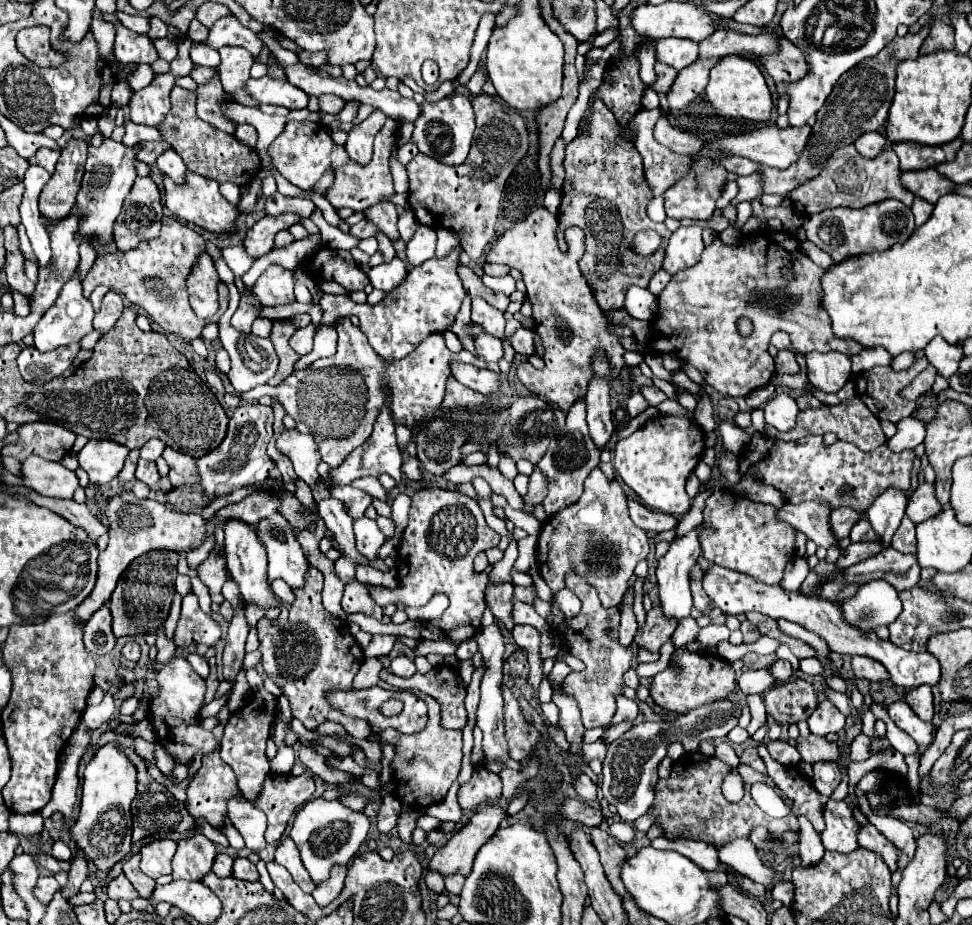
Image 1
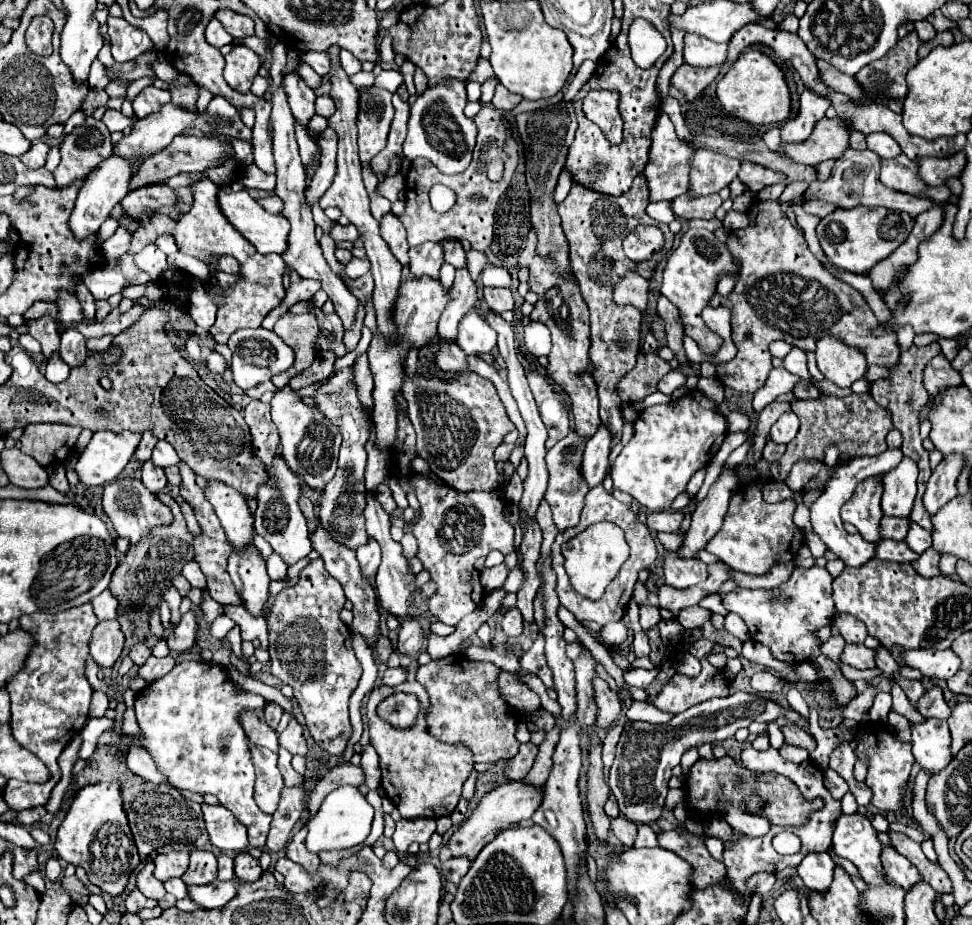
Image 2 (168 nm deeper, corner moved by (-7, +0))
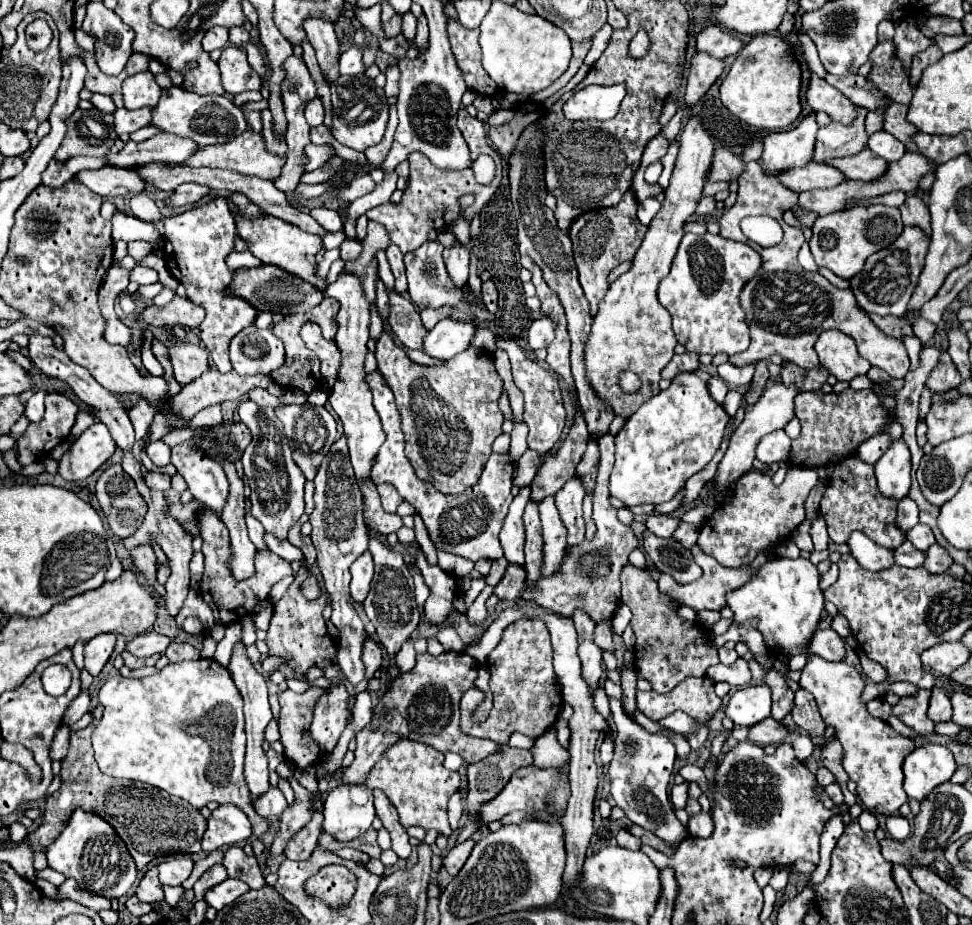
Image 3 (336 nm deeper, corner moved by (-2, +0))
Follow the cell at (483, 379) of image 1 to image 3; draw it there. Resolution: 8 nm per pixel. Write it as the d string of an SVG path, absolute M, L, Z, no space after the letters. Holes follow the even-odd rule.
M388 291L388 295L390 295L388 327L404 347L424 351L424 337L428 335L428 329L422 325L416 305L398 293Z

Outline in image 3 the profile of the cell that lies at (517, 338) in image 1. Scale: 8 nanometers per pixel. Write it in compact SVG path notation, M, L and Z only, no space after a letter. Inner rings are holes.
M540 317L540 319L532 321L532 325L528 329L528 345L534 351L548 347L548 343L552 343L552 339L554 339L554 323L552 323L552 319Z

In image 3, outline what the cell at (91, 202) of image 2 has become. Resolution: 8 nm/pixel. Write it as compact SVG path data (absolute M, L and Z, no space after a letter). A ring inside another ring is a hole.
M158 133L146 141L126 141L118 153L108 153L106 161L110 167L136 167L152 161L160 163L184 163L188 155L196 151L196 143L180 139L176 135Z

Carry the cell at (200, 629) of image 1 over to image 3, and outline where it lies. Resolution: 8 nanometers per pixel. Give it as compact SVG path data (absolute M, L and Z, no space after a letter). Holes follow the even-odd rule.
M150 631L150 633L144 633L144 635L134 637L134 639L128 643L126 649L128 649L132 655L138 655L138 657L150 657L150 655L154 655L154 653L164 653L168 645L170 645L170 637Z

